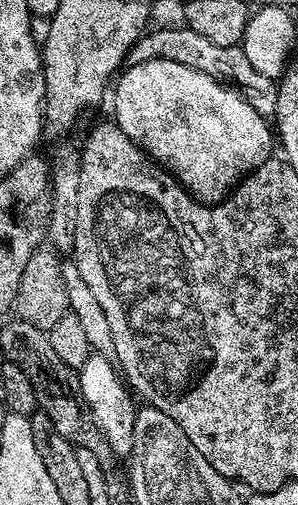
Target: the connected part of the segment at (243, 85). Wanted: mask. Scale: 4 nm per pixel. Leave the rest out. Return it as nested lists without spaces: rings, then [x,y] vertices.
[[[167,26],[164,30],[151,28],[142,38],[136,40],[131,51],[127,53],[126,61],[134,64],[154,58],[177,60],[177,64],[189,64],[189,68],[197,68],[209,76],[218,78],[220,82],[238,90],[246,102],[253,104],[253,108],[262,118],[274,119],[279,91],[276,79],[257,72],[257,69],[250,64],[242,45],[212,44],[206,36],[200,36],[198,32],[186,28],[180,28],[180,30],[175,26]]]

